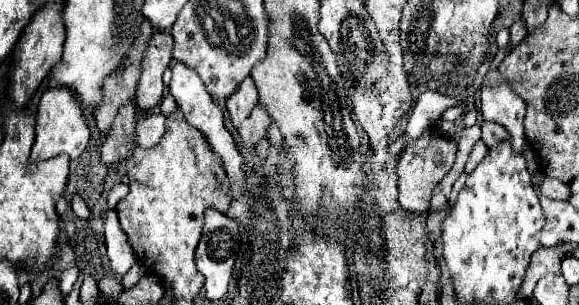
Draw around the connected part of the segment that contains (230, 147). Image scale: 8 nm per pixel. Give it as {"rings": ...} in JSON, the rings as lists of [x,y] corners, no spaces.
{"rings":[[[173,63],[173,79],[171,79],[171,83],[169,83],[169,93],[175,97],[177,107],[183,111],[185,119],[187,119],[193,127],[197,127],[197,129],[207,137],[207,141],[211,143],[213,151],[217,151],[217,153],[221,155],[221,159],[223,159],[223,163],[225,163],[225,169],[227,169],[227,175],[229,175],[229,179],[231,179],[231,193],[241,193],[241,191],[243,191],[243,185],[245,185],[245,173],[241,171],[243,157],[239,155],[231,133],[229,133],[229,131],[225,129],[225,125],[223,125],[223,111],[221,111],[221,107],[219,107],[219,105],[211,99],[211,95],[207,93],[205,85],[201,83],[201,77],[199,77],[193,69],[185,67],[183,63]]]}

